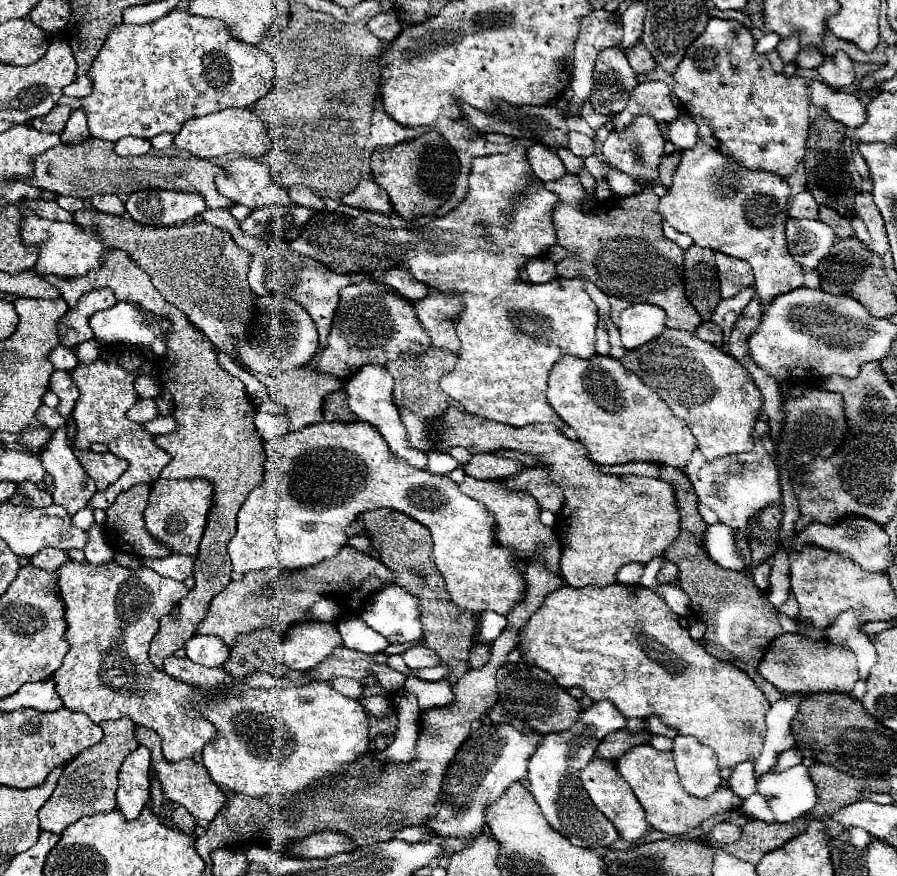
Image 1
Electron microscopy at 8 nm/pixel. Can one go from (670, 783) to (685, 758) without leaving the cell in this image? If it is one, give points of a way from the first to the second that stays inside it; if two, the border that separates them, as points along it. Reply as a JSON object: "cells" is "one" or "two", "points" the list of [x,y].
{"cells":"two","points":[[671,751],[674,755],[680,782],[688,794],[705,798],[711,796],[721,785]]}

